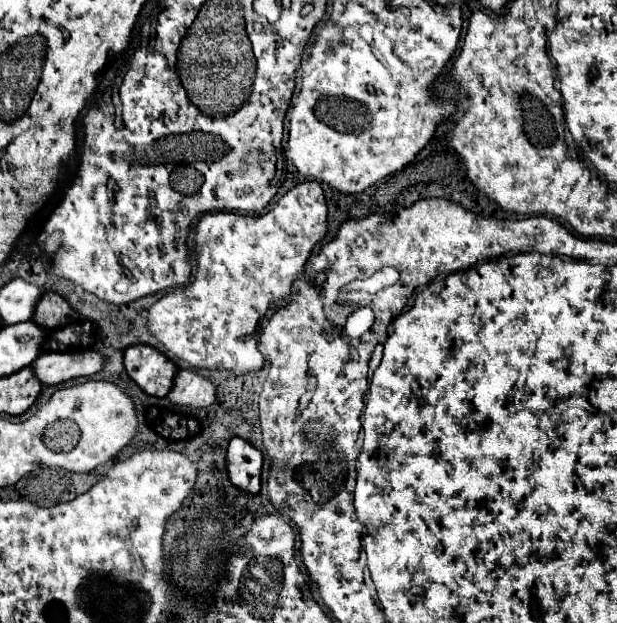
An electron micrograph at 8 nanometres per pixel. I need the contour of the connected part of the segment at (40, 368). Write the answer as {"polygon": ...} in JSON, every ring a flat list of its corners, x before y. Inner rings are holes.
{"polygon":[[74,351,74,353,44,353,32,369,42,385,60,385,78,377,90,377,104,367,104,359,98,351]]}

